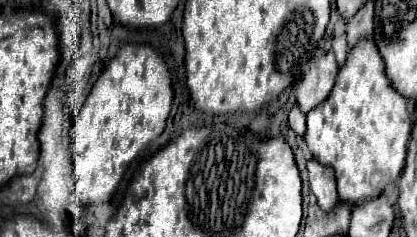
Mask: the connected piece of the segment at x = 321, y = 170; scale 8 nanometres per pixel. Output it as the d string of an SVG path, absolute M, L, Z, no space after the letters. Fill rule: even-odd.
M311 159L307 163L307 171L309 171L309 185L313 195L319 201L319 207L329 213L333 211L333 207L337 205L339 197L337 197L337 189L335 189L335 173L329 165L321 165L317 159Z

